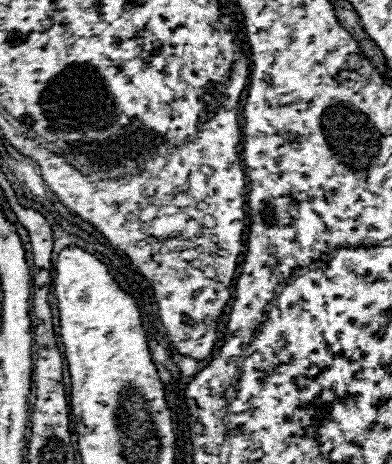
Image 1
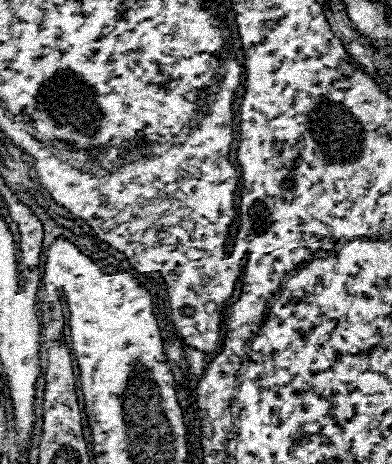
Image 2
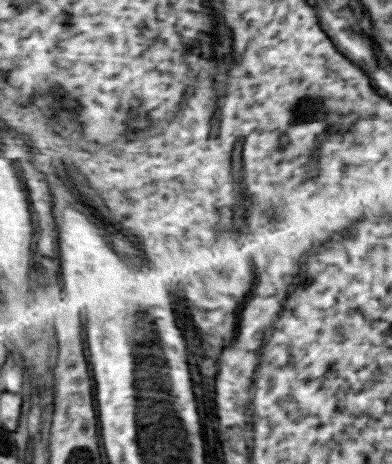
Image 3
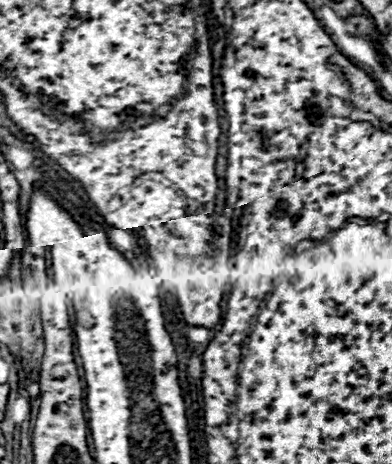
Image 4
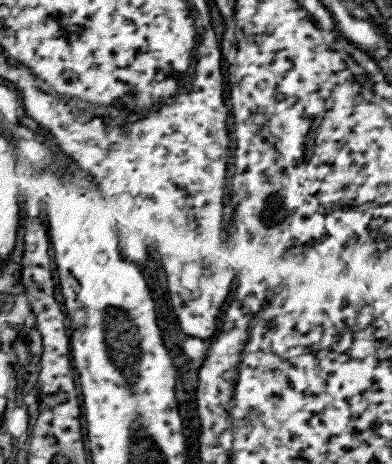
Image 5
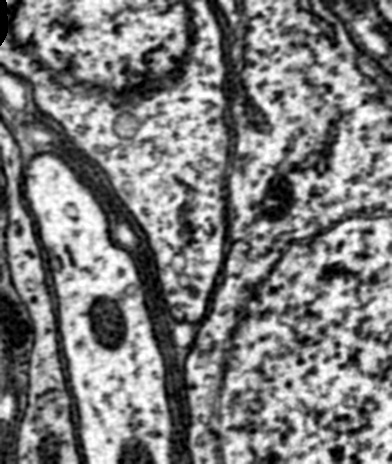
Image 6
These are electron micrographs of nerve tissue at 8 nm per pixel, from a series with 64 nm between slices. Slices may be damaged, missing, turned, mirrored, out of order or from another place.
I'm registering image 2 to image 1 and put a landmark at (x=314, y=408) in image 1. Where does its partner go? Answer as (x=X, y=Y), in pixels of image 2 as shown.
(x=322, y=408)

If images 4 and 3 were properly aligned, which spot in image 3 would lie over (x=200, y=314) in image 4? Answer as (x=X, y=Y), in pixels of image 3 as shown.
(x=214, y=320)

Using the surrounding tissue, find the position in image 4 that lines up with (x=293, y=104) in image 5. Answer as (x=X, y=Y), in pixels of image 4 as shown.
(x=289, y=118)

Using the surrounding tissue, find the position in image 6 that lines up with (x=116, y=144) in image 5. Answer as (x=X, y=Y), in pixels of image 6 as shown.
(x=119, y=139)

